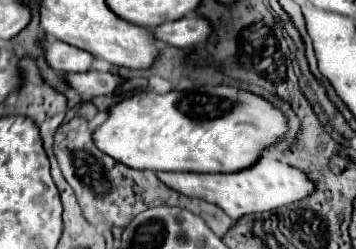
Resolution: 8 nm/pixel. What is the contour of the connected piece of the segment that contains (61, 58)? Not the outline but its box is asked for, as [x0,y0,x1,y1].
[38,39,92,73]

